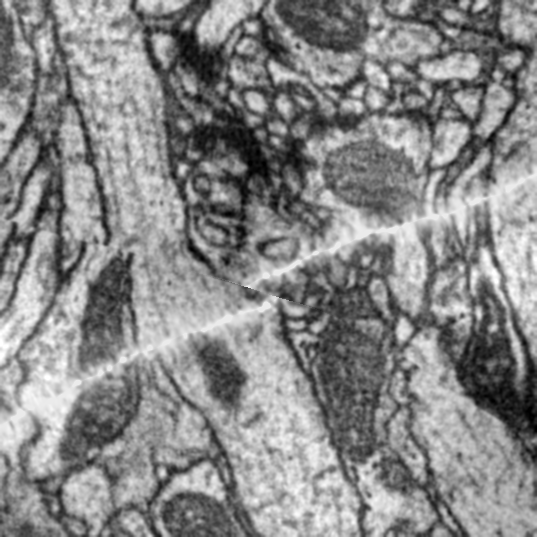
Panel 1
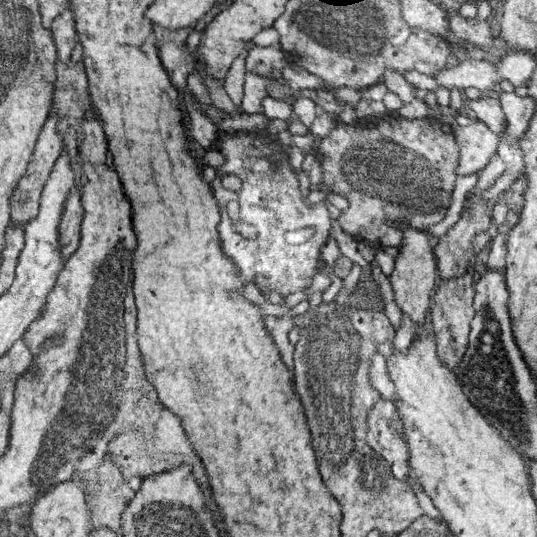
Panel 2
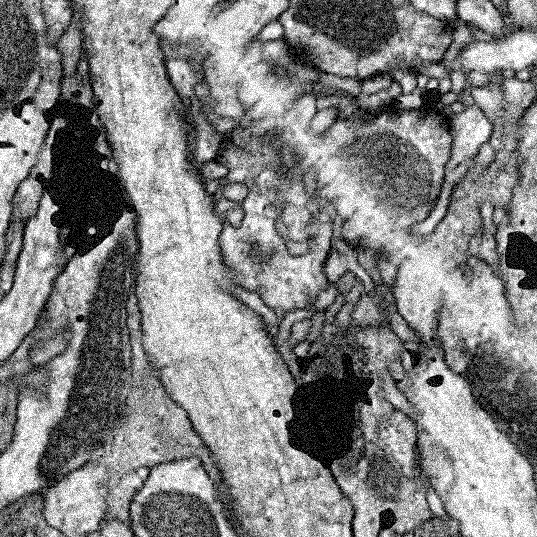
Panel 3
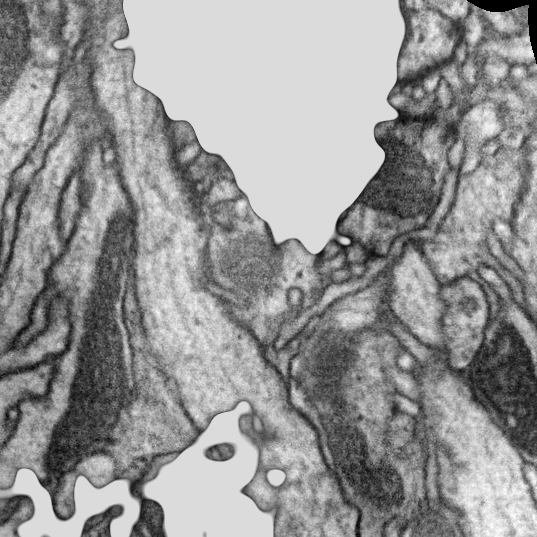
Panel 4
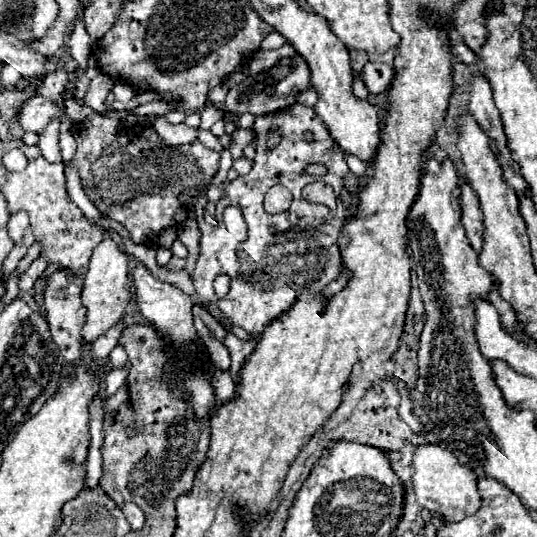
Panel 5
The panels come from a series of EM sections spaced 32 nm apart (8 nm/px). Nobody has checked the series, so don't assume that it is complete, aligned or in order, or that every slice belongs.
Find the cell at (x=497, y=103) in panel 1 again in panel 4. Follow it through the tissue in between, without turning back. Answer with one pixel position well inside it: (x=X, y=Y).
(x=536, y=88)

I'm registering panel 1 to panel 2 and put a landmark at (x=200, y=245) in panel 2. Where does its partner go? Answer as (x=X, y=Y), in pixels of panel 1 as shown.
(x=167, y=243)

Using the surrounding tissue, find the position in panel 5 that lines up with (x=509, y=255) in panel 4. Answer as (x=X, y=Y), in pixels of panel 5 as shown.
(x=17, y=244)

